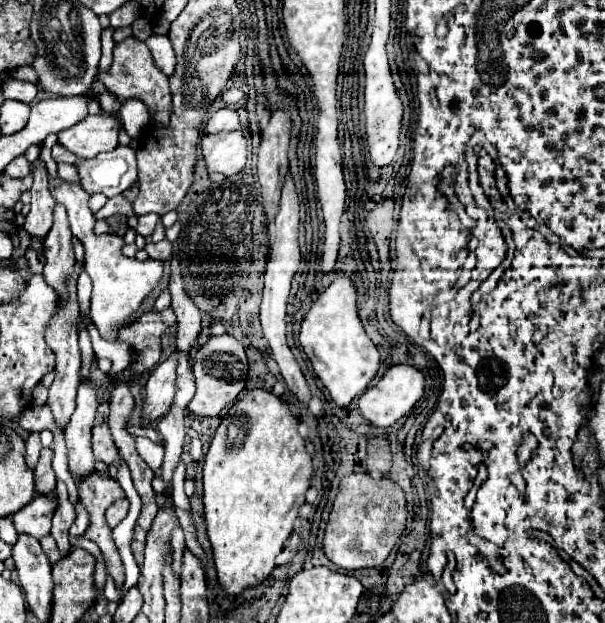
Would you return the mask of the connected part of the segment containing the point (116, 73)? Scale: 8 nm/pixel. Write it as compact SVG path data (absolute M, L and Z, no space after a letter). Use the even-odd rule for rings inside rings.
M126 38L124 42L116 44L114 48L114 62L108 72L98 74L98 82L106 86L108 92L116 94L120 100L128 98L142 98L142 102L148 106L154 122L166 126L170 116L170 88L168 88L168 78L154 66L152 54L148 46L136 38Z

